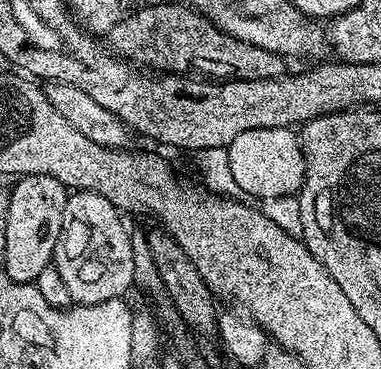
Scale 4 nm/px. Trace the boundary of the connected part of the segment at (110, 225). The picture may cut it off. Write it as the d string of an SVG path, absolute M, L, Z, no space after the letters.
M86 189L73 192L69 196L66 203L66 211L62 211L62 227L60 228L60 234L58 235L58 243L56 244L56 256L54 258L54 264L56 270L62 275L63 281L66 283L66 291L70 291L73 302L78 305L101 305L104 301L109 301L115 297L123 298L124 292L128 288L132 289L134 285L134 251L132 250L132 233L130 229L120 222L122 217L121 210L117 209L114 203L110 203L110 199L106 199L100 193L91 193Z

